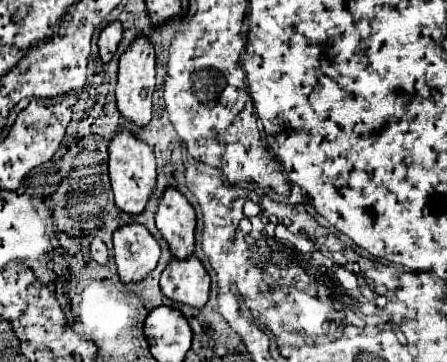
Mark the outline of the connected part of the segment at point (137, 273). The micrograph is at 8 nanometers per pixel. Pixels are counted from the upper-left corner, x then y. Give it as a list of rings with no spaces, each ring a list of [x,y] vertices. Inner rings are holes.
[[[126,224],[114,232],[114,260],[124,284],[144,280],[160,258],[160,246],[142,224]]]

